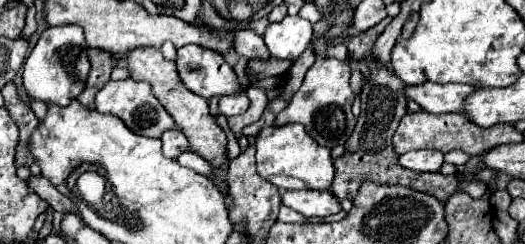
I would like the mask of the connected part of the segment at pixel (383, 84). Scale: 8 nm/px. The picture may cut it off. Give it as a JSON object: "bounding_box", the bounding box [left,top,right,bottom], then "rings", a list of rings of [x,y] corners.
{"bounding_box":[330,17,488,203],"rings":[[[386,17],[382,23],[374,25],[372,29],[368,29],[364,33],[348,37],[346,41],[338,41],[338,43],[346,43],[350,59],[366,61],[366,65],[370,69],[370,77],[364,79],[364,85],[362,85],[362,93],[360,93],[362,111],[358,115],[358,121],[356,121],[356,127],[354,127],[352,135],[346,141],[346,153],[334,161],[336,179],[334,179],[334,187],[330,187],[330,193],[334,193],[338,199],[356,199],[360,185],[364,181],[372,181],[372,183],[378,183],[378,185],[414,187],[414,191],[434,195],[442,203],[458,189],[466,191],[470,197],[476,197],[476,199],[482,197],[488,189],[484,183],[458,181],[456,175],[444,177],[440,173],[418,173],[418,171],[410,171],[410,169],[400,167],[398,155],[392,149],[392,135],[398,127],[398,121],[406,113],[406,95],[404,95],[406,85],[392,71],[388,71],[388,67],[384,63],[374,59],[374,53],[372,53],[372,47],[376,43],[378,35],[384,31],[384,27],[388,23],[390,23],[390,17]]]}

